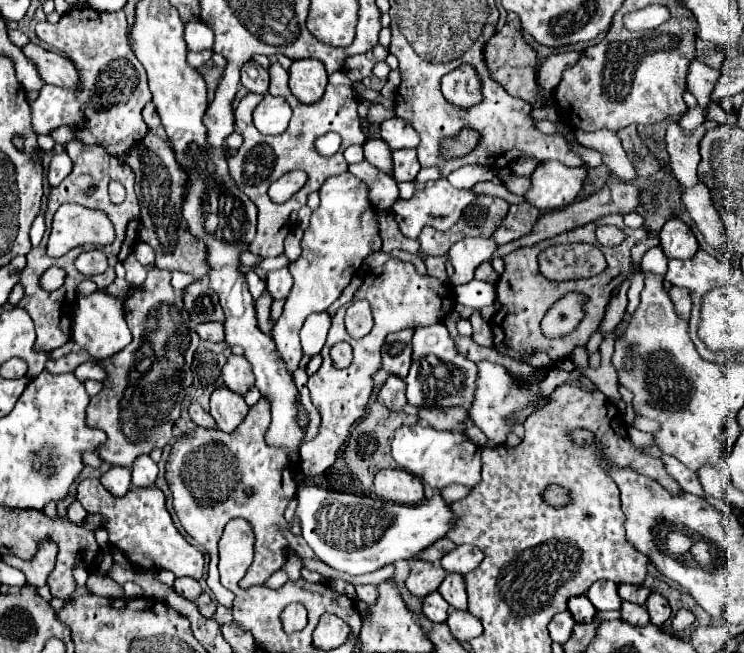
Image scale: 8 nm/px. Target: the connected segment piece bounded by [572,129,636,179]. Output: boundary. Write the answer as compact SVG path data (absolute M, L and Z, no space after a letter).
M602 129L596 133L584 133L584 131L574 131L572 133L584 147L590 147L602 155L602 163L616 173L620 179L634 179L636 171L632 163L626 157L626 151L622 149L620 137L616 131Z

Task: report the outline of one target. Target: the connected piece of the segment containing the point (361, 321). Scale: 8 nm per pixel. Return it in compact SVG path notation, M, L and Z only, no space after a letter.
M354 301L346 309L346 331L354 339L360 339L360 329L370 329L370 327L373 327L373 317L368 301Z

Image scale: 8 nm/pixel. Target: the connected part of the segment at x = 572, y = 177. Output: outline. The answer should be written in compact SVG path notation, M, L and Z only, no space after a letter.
M558 161L540 163L532 173L532 187L526 193L526 199L540 211L566 207L576 199L584 177L586 169L582 167L566 167Z

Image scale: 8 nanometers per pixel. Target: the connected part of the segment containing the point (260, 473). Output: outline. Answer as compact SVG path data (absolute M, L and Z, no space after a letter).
M260 397L232 433L222 429L196 429L172 445L166 461L166 481L174 497L174 511L184 531L210 555L206 583L216 603L224 607L232 607L234 601L234 593L222 587L218 571L218 541L228 519L244 517L252 521L256 535L254 563L240 581L242 589L266 583L266 579L280 571L288 559L288 539L282 533L290 529L292 523L288 523L282 513L288 501L296 495L296 483L292 479L294 475L290 471L286 449L268 445L264 439L270 419L270 401Z

